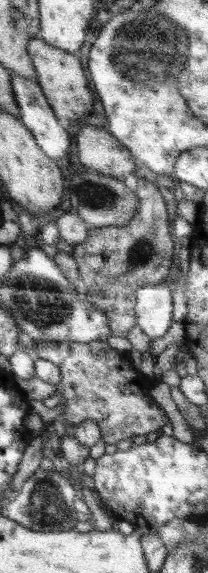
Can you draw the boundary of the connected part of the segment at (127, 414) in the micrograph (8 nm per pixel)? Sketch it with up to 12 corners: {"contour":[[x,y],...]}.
{"contour":[[105,340],[34,341],[58,366],[71,425],[106,444],[169,423],[130,353]]}

